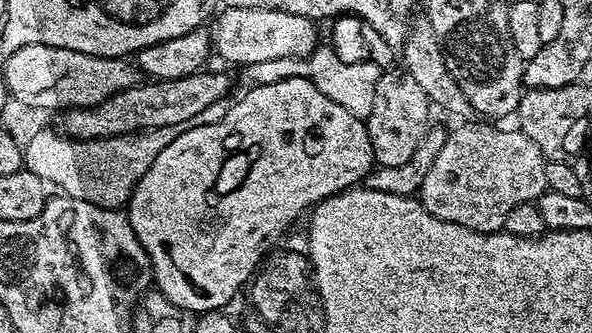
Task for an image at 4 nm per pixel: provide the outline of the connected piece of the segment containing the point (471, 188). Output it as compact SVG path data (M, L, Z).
M469 122L448 131L443 149L427 172L419 191L419 200L444 222L463 224L475 232L496 234L504 231L505 217L511 208L524 202L536 202L547 188L546 158L520 128L496 130L481 122Z

